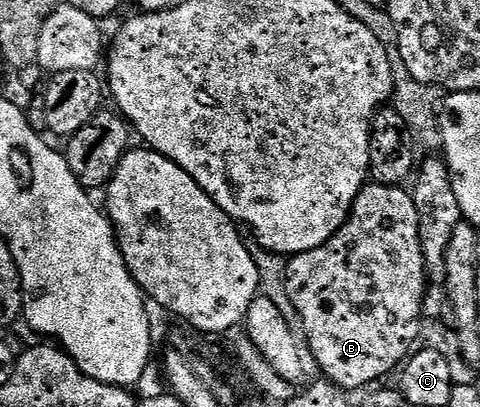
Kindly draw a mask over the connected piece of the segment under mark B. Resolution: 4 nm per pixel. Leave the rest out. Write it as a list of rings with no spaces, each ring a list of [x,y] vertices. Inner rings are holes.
[[[368,183],[368,184],[365,184],[365,186],[364,186],[364,188],[363,188],[363,189],[361,189],[361,190],[360,190],[360,193],[359,193],[359,195],[357,195],[357,196],[356,196],[356,202],[355,202],[355,203],[353,203],[353,204],[352,204],[352,209],[351,209],[351,211],[350,211],[350,212],[349,212],[349,213],[348,213],[348,217],[347,217],[347,219],[345,219],[345,220],[344,220],[344,226],[342,226],[342,228],[340,228],[340,232],[339,232],[339,236],[335,236],[335,237],[331,237],[331,239],[330,239],[330,240],[329,240],[329,241],[327,241],[327,242],[326,242],[326,243],[322,243],[322,247],[314,247],[314,251],[306,251],[306,252],[305,252],[305,253],[297,253],[297,254],[295,254],[295,256],[293,256],[293,257],[292,257],[292,258],[291,258],[291,260],[289,260],[289,261],[288,261],[288,262],[287,262],[287,265],[286,265],[286,268],[285,268],[285,270],[284,270],[284,285],[285,285],[285,293],[286,293],[286,295],[287,295],[287,296],[288,296],[288,297],[289,297],[289,303],[290,303],[290,304],[291,304],[291,305],[292,305],[292,312],[293,312],[293,314],[294,314],[294,317],[295,317],[295,319],[296,319],[296,318],[297,318],[297,319],[298,319],[298,320],[300,320],[300,325],[301,325],[301,327],[302,327],[302,328],[304,328],[304,337],[305,337],[305,339],[306,339],[306,340],[308,340],[308,349],[309,349],[309,351],[310,351],[310,352],[312,352],[312,357],[313,357],[313,359],[314,359],[314,360],[316,360],[316,365],[317,365],[317,367],[318,367],[318,368],[320,368],[320,369],[321,369],[321,371],[322,371],[322,372],[324,372],[324,373],[321,373],[321,374],[323,374],[323,376],[324,376],[324,377],[325,377],[325,378],[327,378],[327,380],[330,380],[330,381],[333,381],[333,382],[334,382],[334,383],[335,383],[335,385],[337,385],[337,386],[338,386],[338,387],[339,387],[339,389],[343,389],[343,390],[345,390],[345,391],[353,391],[353,390],[352,390],[352,389],[360,389],[360,388],[362,388],[362,387],[363,387],[363,385],[368,385],[368,384],[370,384],[370,383],[371,383],[371,381],[376,381],[376,380],[378,380],[378,379],[379,379],[379,377],[382,377],[382,376],[384,376],[384,375],[385,375],[385,374],[386,374],[386,373],[388,373],[388,372],[390,372],[390,371],[391,371],[391,369],[392,369],[392,368],[393,368],[393,369],[392,369],[392,372],[393,372],[393,370],[395,370],[395,369],[396,369],[396,368],[397,368],[397,366],[399,366],[399,365],[400,365],[400,364],[401,364],[401,362],[403,362],[403,361],[404,361],[404,360],[405,360],[405,358],[407,358],[407,357],[408,357],[408,356],[409,356],[409,353],[410,353],[410,348],[409,348],[409,349],[408,349],[408,344],[410,344],[410,343],[411,343],[411,341],[412,341],[412,340],[414,340],[414,339],[415,339],[415,337],[416,337],[416,324],[418,324],[418,323],[419,323],[419,325],[420,325],[420,324],[421,324],[421,321],[422,321],[422,318],[421,318],[421,319],[420,319],[420,308],[422,308],[422,307],[423,307],[423,305],[424,305],[424,283],[425,283],[425,284],[426,284],[426,274],[425,274],[425,269],[424,269],[424,261],[423,261],[423,255],[422,255],[422,243],[420,243],[420,242],[419,242],[419,229],[418,229],[418,214],[417,214],[417,212],[416,212],[416,211],[415,211],[415,207],[414,207],[414,199],[413,199],[413,198],[412,198],[412,194],[411,194],[411,192],[409,192],[409,190],[408,190],[408,189],[407,189],[407,188],[404,188],[404,187],[397,187],[397,186],[395,186],[395,185],[377,185],[377,184],[375,184],[375,183]],[[339,236],[340,236],[340,237],[341,237],[341,238],[343,238],[343,237],[348,237],[348,269],[344,269],[344,261],[343,261],[343,259],[342,259],[342,258],[340,258],[340,240],[341,240],[341,238],[340,238],[340,237],[339,237]]]

